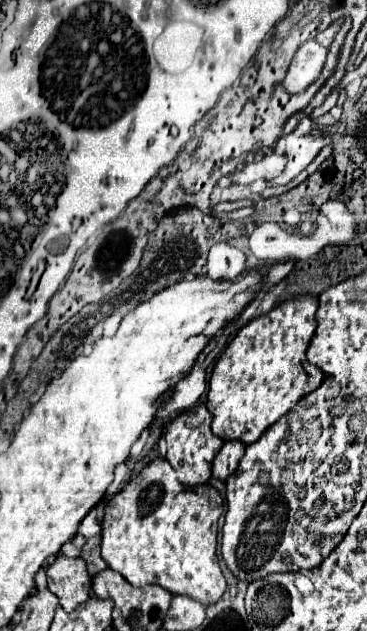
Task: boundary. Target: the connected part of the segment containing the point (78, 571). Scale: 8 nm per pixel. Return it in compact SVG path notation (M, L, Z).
M56 557L56 561L46 569L48 589L60 599L60 607L70 613L78 605L90 599L92 577L86 571L82 559L70 557Z

